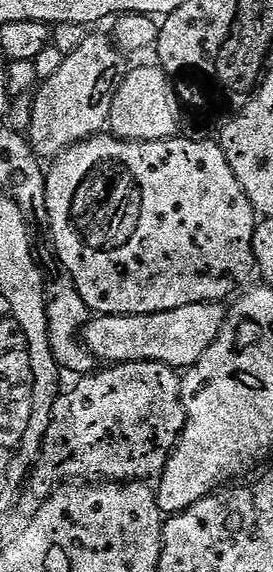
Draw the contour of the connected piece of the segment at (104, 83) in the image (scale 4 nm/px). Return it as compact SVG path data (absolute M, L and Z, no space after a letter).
M87 33L80 48L63 57L60 72L39 85L42 87L38 95L30 102L28 123L30 146L39 156L53 159L69 146L93 138L107 129L113 96L124 74L122 57L123 51L116 48L109 37L106 39L102 34Z

